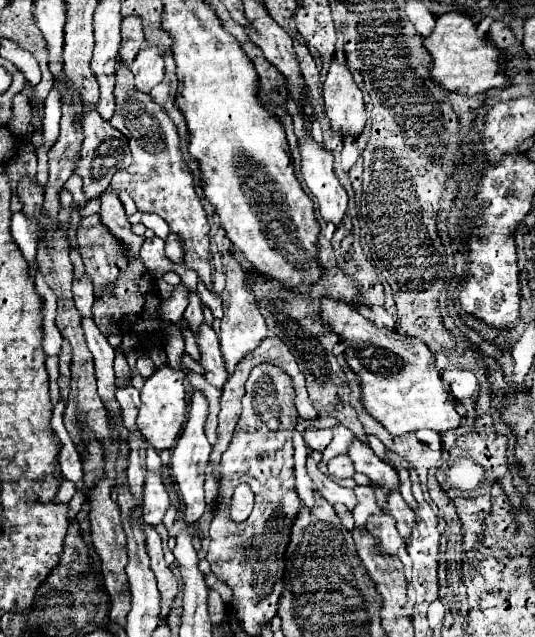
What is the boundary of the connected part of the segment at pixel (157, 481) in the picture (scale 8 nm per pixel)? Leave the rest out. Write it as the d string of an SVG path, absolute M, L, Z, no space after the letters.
M147 472L145 484L143 484L143 504L141 504L145 524L157 526L163 520L163 514L167 508L169 508L169 494L165 490L161 476Z

